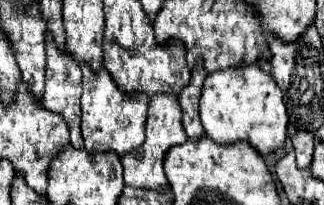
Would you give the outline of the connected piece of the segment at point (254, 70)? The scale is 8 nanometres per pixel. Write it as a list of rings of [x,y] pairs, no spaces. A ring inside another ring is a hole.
[[[256,64],[248,68],[226,68],[224,72],[210,72],[202,86],[200,118],[204,132],[218,144],[238,140],[250,142],[260,154],[282,148],[288,128],[288,112],[282,90],[272,74],[260,70]]]

